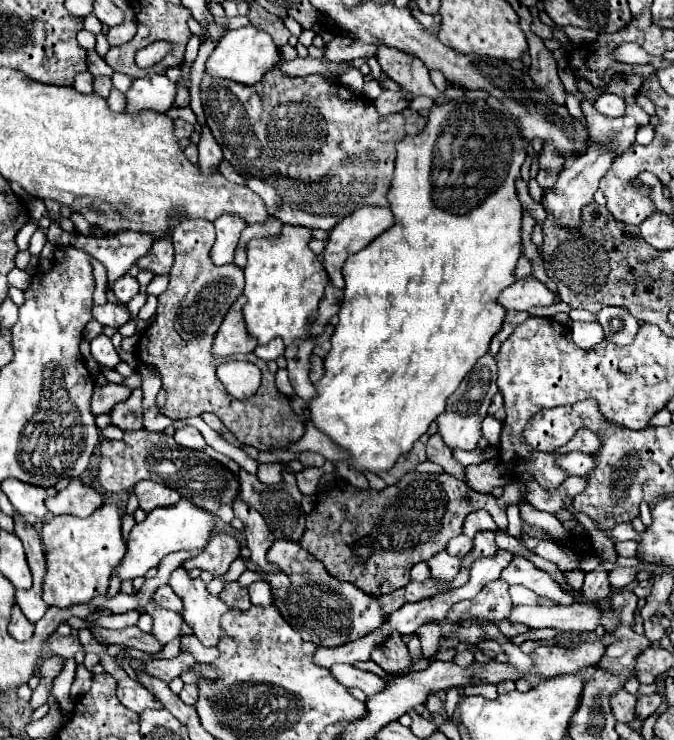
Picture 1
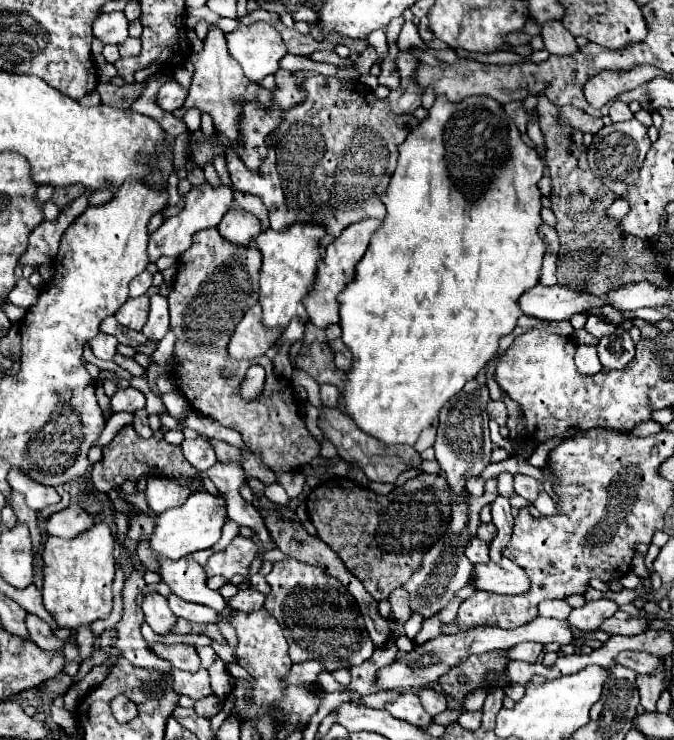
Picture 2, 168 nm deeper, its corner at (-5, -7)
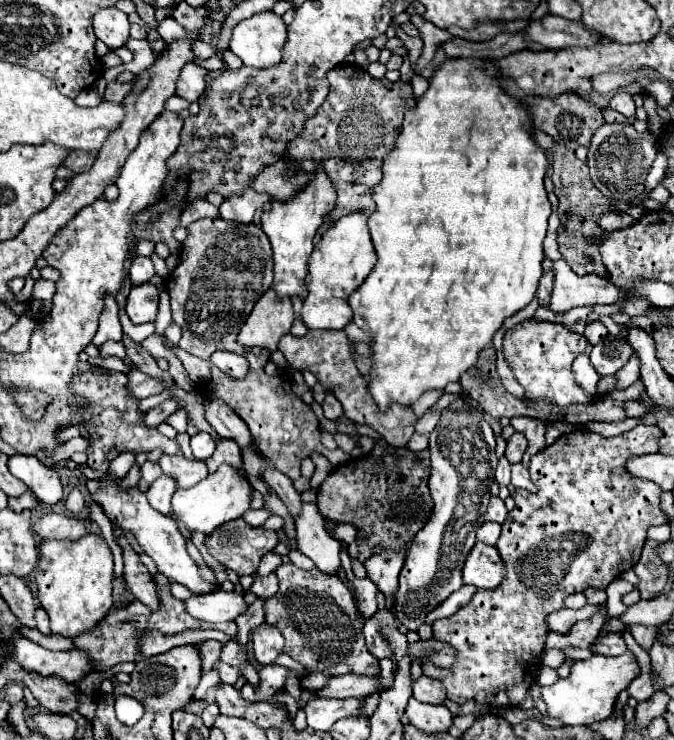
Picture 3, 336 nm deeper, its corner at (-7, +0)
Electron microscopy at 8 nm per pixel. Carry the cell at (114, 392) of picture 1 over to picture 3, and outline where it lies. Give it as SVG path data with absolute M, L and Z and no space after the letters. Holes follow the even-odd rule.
M131 370L129 374L127 374L127 378L129 378L129 382L127 382L127 392L133 396L133 398L137 398L137 400L143 400L143 398L147 398L147 396L151 396L151 394L159 394L159 392L163 392L163 384L157 380L157 378L151 378L151 376L147 376L147 374L143 374L141 370Z

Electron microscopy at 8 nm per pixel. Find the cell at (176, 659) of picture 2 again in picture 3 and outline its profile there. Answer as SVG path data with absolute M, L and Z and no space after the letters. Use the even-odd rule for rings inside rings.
M205 640L205 642L199 642L195 644L199 648L199 656L201 656L201 664L203 664L203 672L209 672L213 668L213 662L219 658L219 652L221 652L221 642L215 642L215 640Z

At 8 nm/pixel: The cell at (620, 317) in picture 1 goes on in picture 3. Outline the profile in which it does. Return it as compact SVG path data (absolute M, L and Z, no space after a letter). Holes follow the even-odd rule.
M607 336L603 342L591 348L589 358L599 374L615 374L627 364L631 354L633 354L633 348L625 338Z

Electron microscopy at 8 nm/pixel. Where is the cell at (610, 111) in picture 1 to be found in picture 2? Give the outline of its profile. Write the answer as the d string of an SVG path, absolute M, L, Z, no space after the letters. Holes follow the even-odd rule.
M615 101L611 105L611 109L609 109L609 117L611 117L613 123L617 123L617 121L629 121L629 119L633 119L633 113L631 113L631 109L629 109L627 103Z

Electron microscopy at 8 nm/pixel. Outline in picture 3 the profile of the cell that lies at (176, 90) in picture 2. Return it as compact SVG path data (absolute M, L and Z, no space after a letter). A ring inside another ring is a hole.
M193 62L185 64L179 78L177 78L175 94L189 100L189 102L195 102L205 90L205 74L207 74L205 68L199 68Z

